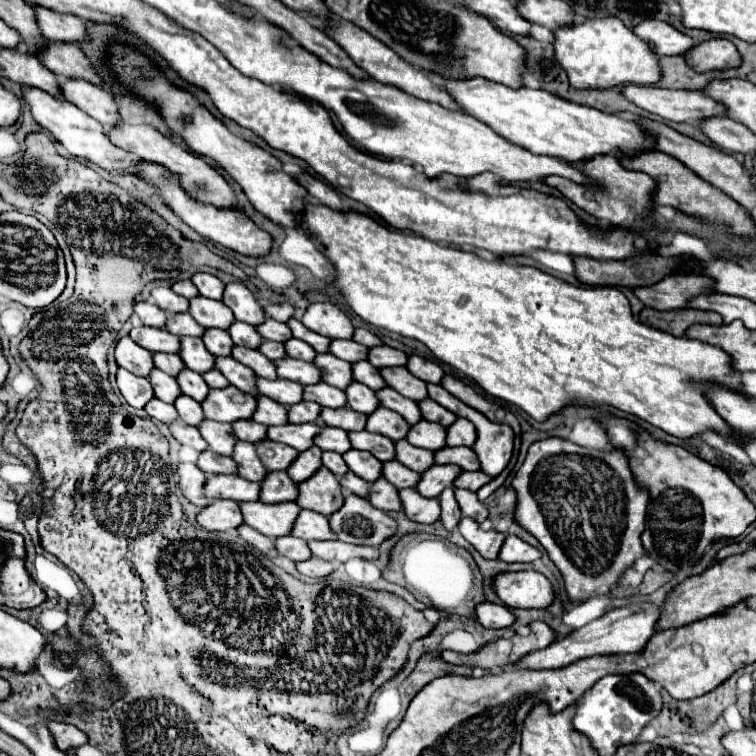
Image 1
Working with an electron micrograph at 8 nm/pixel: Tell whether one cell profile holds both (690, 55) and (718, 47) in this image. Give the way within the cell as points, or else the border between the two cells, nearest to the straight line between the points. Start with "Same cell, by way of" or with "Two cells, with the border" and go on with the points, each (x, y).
Same cell, by way of (704, 50)

